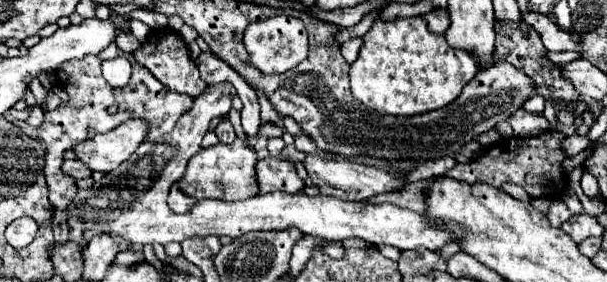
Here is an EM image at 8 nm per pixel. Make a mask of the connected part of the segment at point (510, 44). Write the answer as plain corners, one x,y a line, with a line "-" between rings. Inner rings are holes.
495,23
495,33
499,33
499,39
495,41
495,53
489,65
497,63
497,61
509,61
511,65
515,65
517,69
523,69
537,85
537,93
541,93
545,99
563,99
565,103
575,101
577,93
573,89
573,85
569,85
569,81
565,81
559,73
559,69
547,59
547,49
543,47
537,31
533,31
533,27
529,27
527,23

